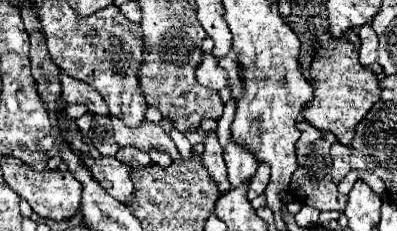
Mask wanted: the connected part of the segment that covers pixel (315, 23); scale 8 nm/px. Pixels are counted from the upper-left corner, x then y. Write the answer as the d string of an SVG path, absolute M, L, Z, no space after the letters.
M320 17L308 19L308 29L316 41L316 55L310 63L310 77L314 87L314 99L304 109L304 119L312 123L320 131L330 131L338 137L342 145L352 143L354 129L366 111L380 99L380 87L376 75L360 65L358 61L358 45L360 39L354 29L346 31L346 37L330 39L326 29L320 25Z

